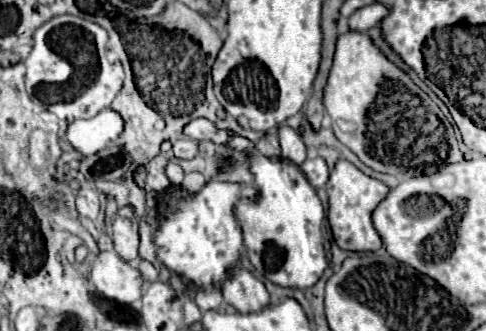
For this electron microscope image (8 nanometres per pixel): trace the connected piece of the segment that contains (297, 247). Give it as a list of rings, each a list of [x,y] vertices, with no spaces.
[[[253,152],[251,172],[255,176],[253,184],[261,190],[261,200],[255,204],[239,200],[235,206],[247,256],[255,270],[273,284],[305,290],[313,286],[327,268],[321,236],[321,222],[325,216],[323,204],[305,174],[301,174],[301,168],[291,160],[269,160],[263,154]]]

